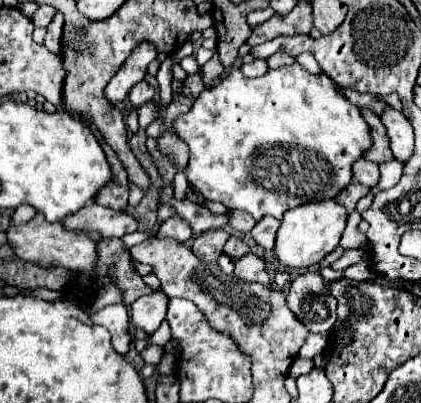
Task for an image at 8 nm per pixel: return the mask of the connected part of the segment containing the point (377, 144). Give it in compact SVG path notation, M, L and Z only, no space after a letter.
M362 107L362 113L364 113L366 123L370 125L370 135L372 135L372 147L366 151L364 159L368 159L368 161L372 161L372 163L392 161L394 155L392 155L392 151L390 151L390 141L388 141L386 129L384 129L384 125L380 123L378 115L376 115L370 107Z

